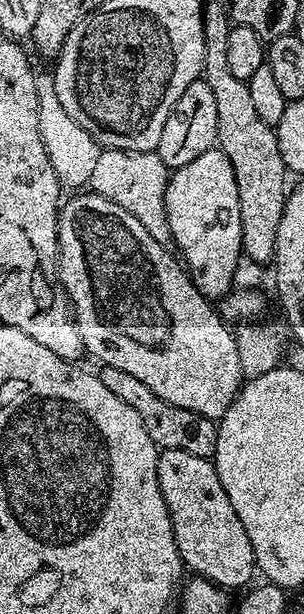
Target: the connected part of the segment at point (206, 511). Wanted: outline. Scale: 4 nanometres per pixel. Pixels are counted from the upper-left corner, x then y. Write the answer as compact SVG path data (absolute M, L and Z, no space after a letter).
M164 450L158 456L158 479L183 567L227 592L249 587L250 577L256 574L252 544L240 516L232 509L228 492L224 492L224 484L220 484L213 461L192 456L192 452Z

